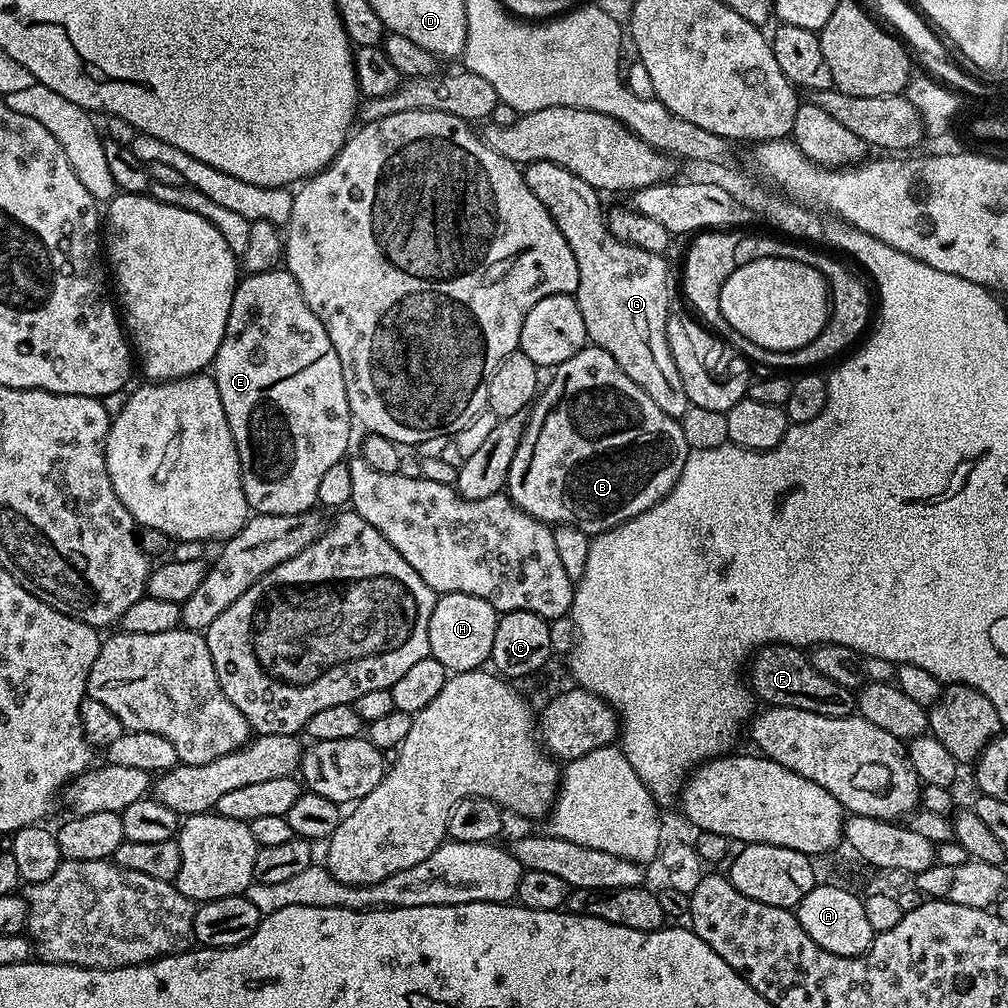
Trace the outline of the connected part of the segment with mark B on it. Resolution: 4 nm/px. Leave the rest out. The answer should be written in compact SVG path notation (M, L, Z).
M585 346L582 350L578 350L578 354L574 354L574 358L566 358L566 362L557 364L551 376L552 381L549 384L547 381L543 385L542 391L531 405L532 417L530 415L527 417L524 437L520 439L520 445L514 454L514 462L510 462L510 474L506 485L507 496L535 520L540 520L549 526L555 526L561 522L575 522L578 530L589 534L599 534L610 530L614 524L621 524L623 520L634 518L650 510L650 506L654 506L662 498L666 498L666 494L670 494L670 490L678 482L682 474L682 466L686 466L686 458L690 451L686 442L686 434L682 434L679 419L662 414L662 410L658 410L658 405L650 399L650 394L646 394L642 386L630 382L622 366L618 366L618 362L614 362L614 358L601 348Z

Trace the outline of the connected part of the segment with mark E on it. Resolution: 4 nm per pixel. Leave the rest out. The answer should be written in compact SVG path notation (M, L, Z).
M278 267L265 272L254 272L245 275L237 283L224 337L218 346L218 354L212 359L210 368L218 386L218 398L222 398L222 410L226 410L226 422L230 422L230 430L238 450L242 490L246 494L249 509L262 516L266 514L298 514L309 511L318 501L318 485L322 482L322 477L326 475L326 470L330 470L330 466L341 463L349 455L349 453L347 454L348 439L352 436L354 421L350 402L346 398L346 382L342 378L342 362L338 362L334 342L330 342L330 334L326 334L326 326L322 326L322 322L318 322L318 314L314 314L314 310L310 310L310 306L306 306L306 298L302 298L302 290L298 290L298 282L294 282L294 278L287 270Z

